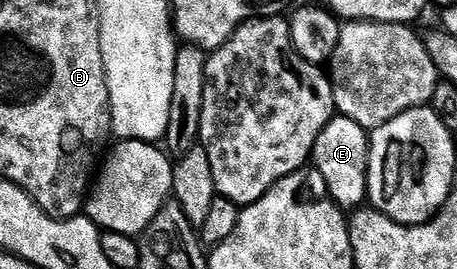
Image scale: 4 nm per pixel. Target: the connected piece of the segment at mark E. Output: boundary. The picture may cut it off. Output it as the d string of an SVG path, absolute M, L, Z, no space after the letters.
M336 114L334 119L321 129L321 133L315 142L313 167L319 170L323 183L327 186L330 202L336 207L344 209L359 209L368 202L367 197L367 166L369 165L369 153L371 141L368 128L357 125L349 117Z

